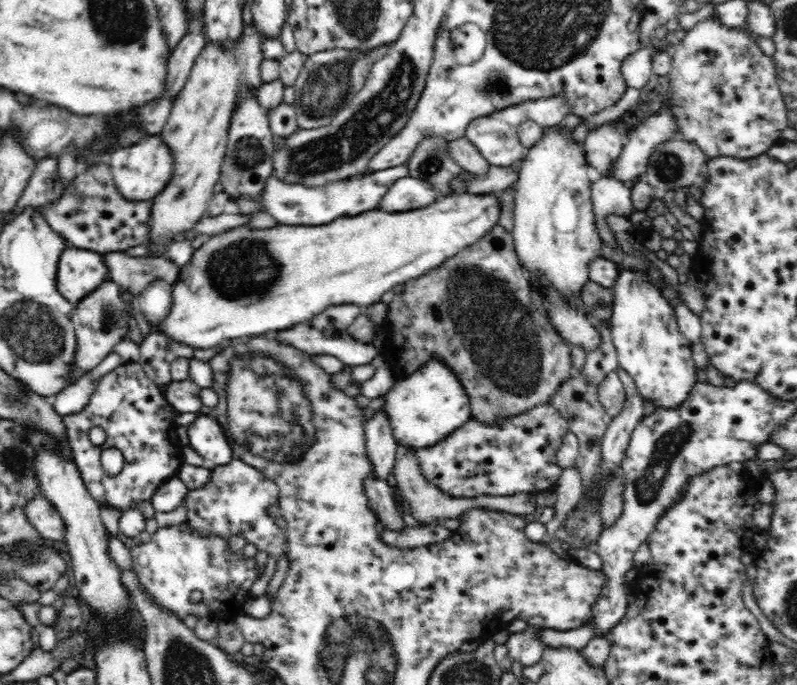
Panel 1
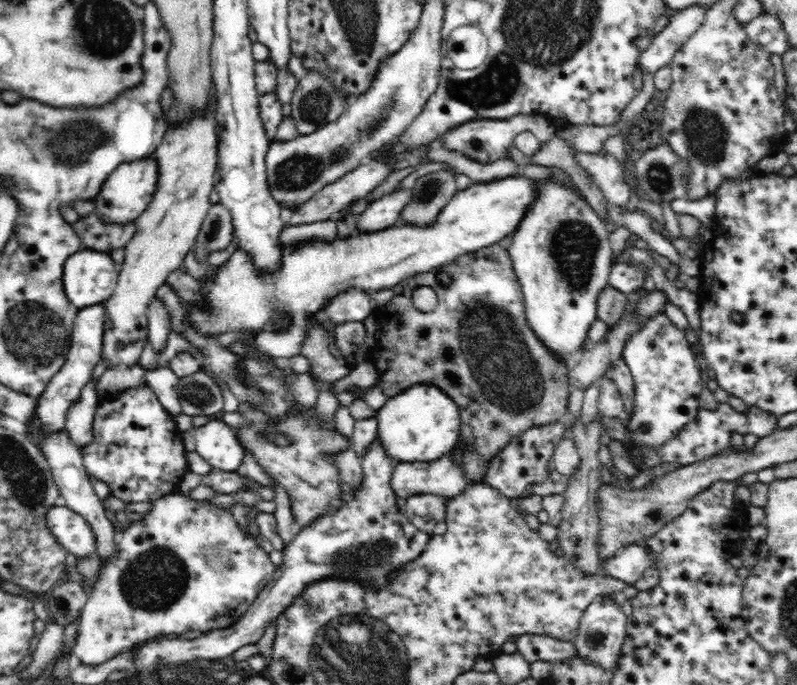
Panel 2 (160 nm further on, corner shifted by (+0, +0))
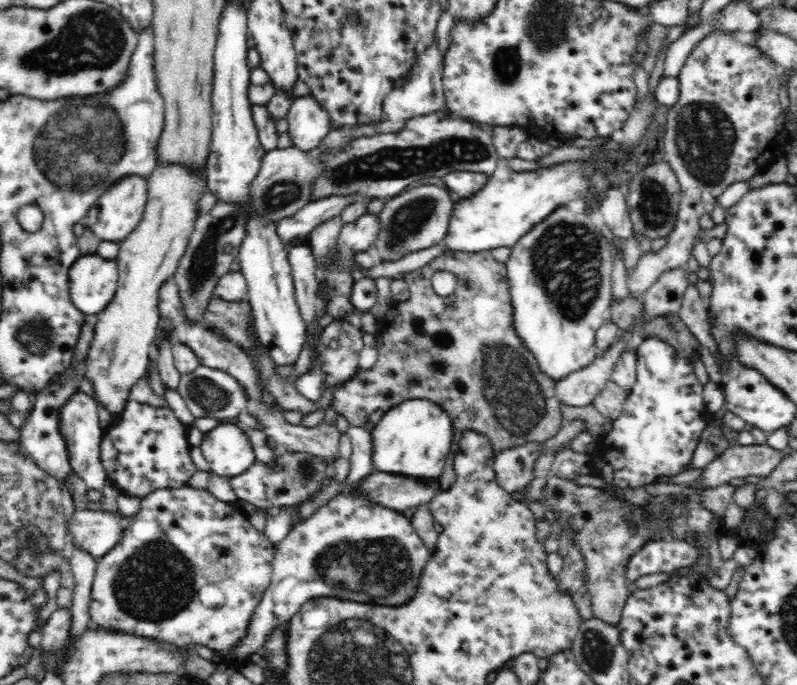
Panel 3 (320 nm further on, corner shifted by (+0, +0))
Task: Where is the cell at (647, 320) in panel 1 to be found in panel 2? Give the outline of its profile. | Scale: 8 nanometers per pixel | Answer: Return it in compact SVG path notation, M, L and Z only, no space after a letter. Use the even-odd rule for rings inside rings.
M666 313L650 318L636 334L632 334L622 348L622 358L629 366L635 382L633 411L627 422L629 436L633 436L626 448L647 445L660 448L674 438L698 415L698 396L702 392L705 376L699 370L696 355L684 331L678 329Z

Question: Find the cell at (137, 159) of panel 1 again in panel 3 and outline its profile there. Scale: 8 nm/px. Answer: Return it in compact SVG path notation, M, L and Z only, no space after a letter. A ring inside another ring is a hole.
M126 176L116 180L104 194L90 207L84 225L88 227L100 242L125 240L139 226L147 203L147 179L141 176Z

